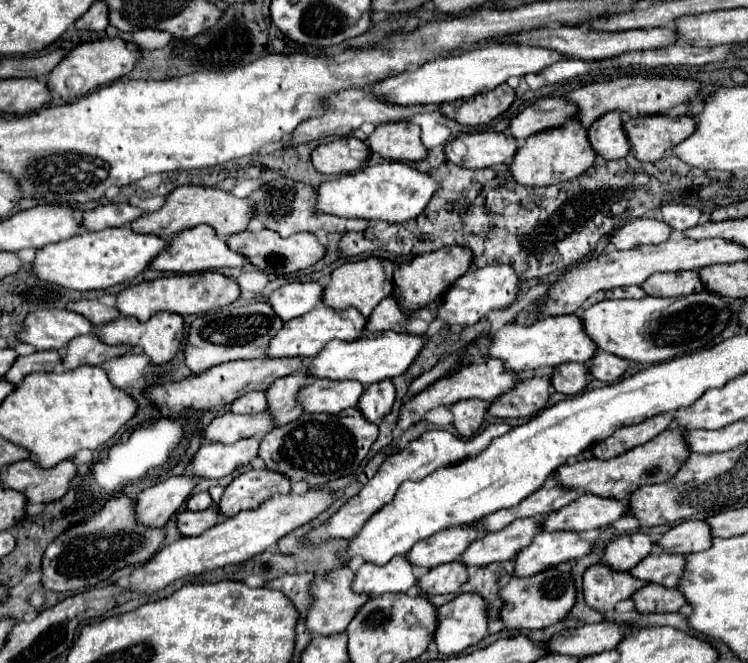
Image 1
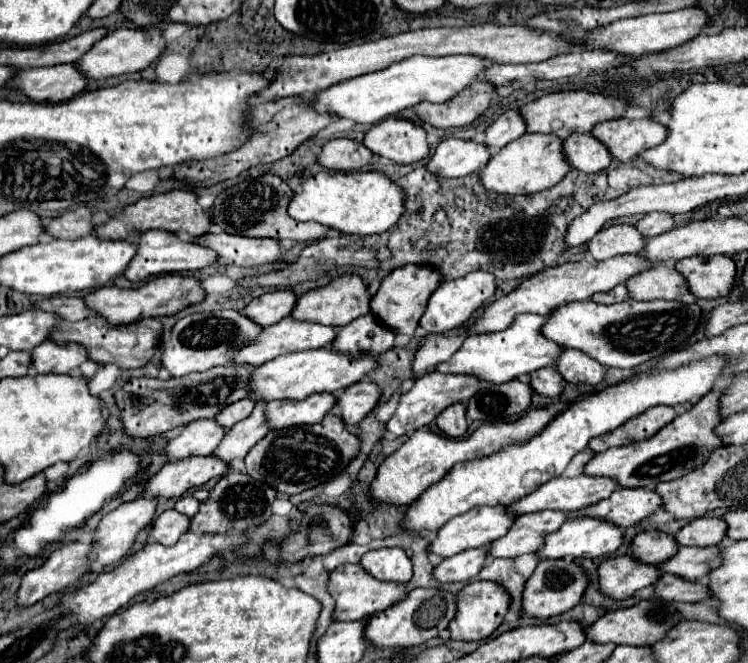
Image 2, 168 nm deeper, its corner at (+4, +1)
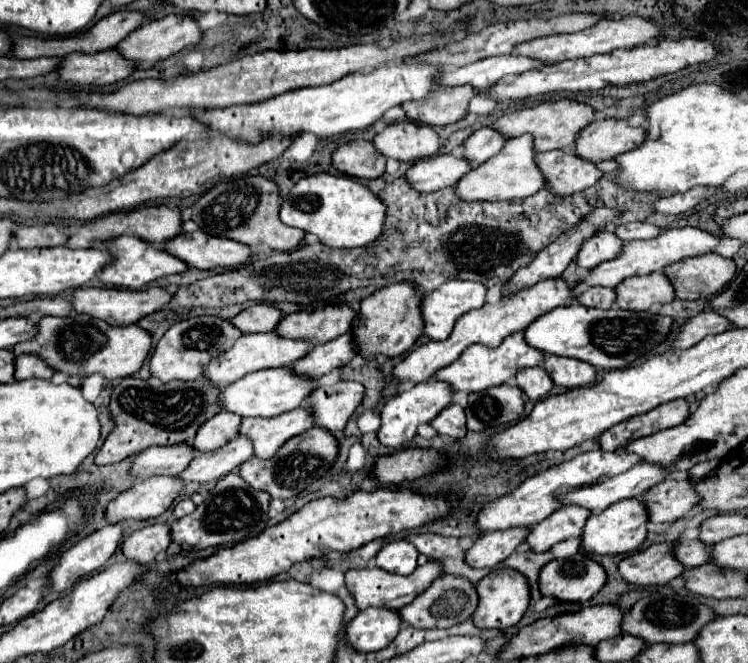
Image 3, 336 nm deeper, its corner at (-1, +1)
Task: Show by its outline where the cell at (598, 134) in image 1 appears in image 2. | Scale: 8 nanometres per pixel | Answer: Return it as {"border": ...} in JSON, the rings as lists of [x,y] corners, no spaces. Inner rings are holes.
{"border":[[[570,135],[562,143],[562,153],[570,167],[584,175],[598,173],[612,161],[612,155],[608,155],[608,151],[604,151],[604,147],[600,147],[592,135]]]}

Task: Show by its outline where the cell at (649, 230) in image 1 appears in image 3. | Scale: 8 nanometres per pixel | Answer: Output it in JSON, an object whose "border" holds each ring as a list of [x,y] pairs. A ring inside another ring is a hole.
{"border":[[[601,231],[595,237],[587,239],[579,253],[577,253],[577,265],[583,269],[593,269],[603,261],[609,261],[613,257],[617,257],[617,251],[621,251],[625,243],[621,243],[621,239],[617,239],[617,235]]]}

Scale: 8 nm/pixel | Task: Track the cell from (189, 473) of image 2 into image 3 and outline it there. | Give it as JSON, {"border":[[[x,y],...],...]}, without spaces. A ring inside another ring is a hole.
{"border":[[[153,475],[145,481],[137,481],[129,491],[123,491],[107,507],[107,521],[119,523],[123,519],[149,519],[161,515],[175,497],[185,489],[181,477]]]}

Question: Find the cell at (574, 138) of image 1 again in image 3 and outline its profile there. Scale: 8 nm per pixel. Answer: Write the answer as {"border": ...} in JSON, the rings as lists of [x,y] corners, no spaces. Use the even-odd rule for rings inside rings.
{"border":[[[531,135],[509,139],[509,143],[501,149],[499,155],[477,165],[473,171],[461,177],[461,181],[457,183],[457,195],[463,201],[503,201],[503,199],[525,199],[529,195],[535,195],[537,191],[545,189],[545,179],[541,179],[541,173],[537,173],[535,155],[537,151],[533,151]]]}

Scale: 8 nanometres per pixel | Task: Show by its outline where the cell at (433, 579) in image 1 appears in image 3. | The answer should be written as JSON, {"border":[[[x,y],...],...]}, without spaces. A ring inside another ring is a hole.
{"border":[[[515,527],[511,531],[493,531],[481,535],[465,553],[465,563],[475,569],[493,569],[509,557],[527,537],[529,529]]]}

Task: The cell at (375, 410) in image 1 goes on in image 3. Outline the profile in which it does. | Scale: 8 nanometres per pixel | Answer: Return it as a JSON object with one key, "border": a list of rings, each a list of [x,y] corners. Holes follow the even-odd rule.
{"border":[[[339,381],[335,385],[321,385],[309,397],[309,407],[315,415],[315,425],[339,435],[355,409],[363,403],[365,387],[357,381]]]}

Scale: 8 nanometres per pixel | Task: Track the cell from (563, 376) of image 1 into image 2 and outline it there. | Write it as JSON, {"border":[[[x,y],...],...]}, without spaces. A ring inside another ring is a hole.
{"border":[[[544,367],[544,369],[532,371],[528,383],[534,389],[534,393],[538,393],[538,395],[558,397],[562,393],[564,379],[560,379],[560,373],[554,367]]]}

